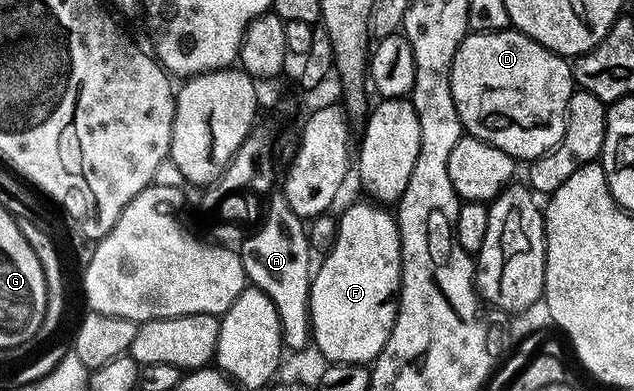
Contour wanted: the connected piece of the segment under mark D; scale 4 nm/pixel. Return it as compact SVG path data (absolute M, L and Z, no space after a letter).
M515 29L485 35L465 35L452 62L454 105L465 132L502 149L502 153L517 161L534 160L555 149L558 141L562 141L562 133L566 133L568 102L573 90L574 80L569 60L538 45L538 41Z

